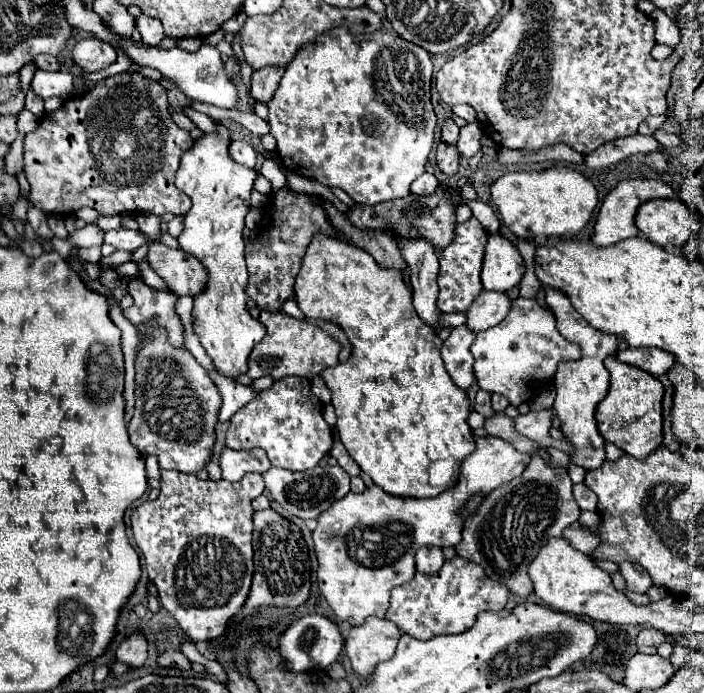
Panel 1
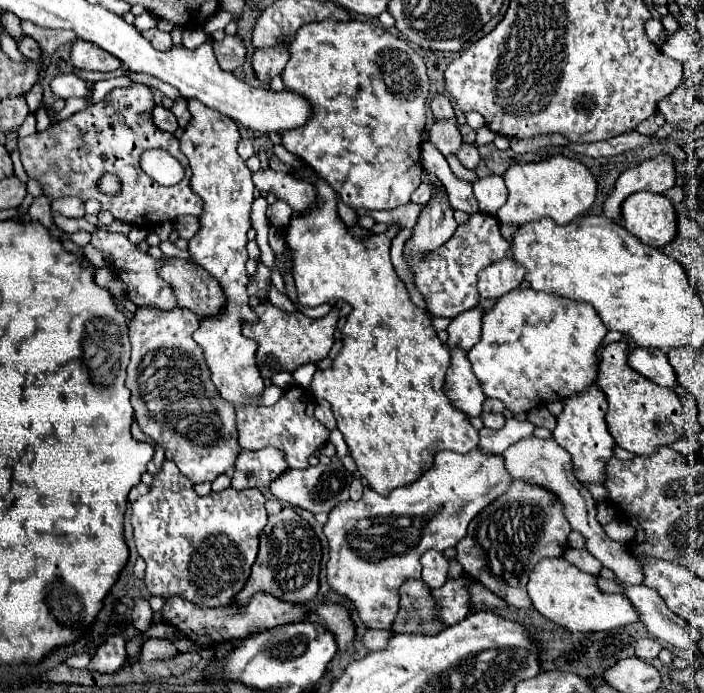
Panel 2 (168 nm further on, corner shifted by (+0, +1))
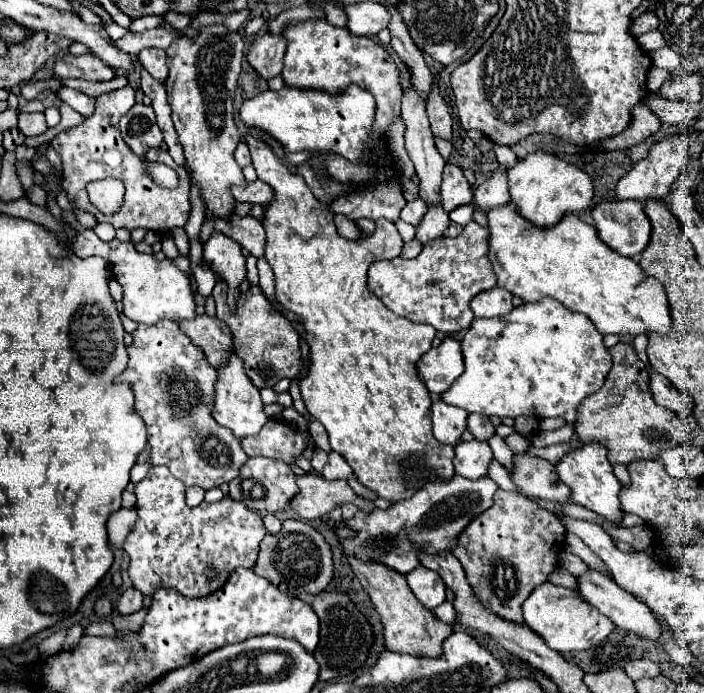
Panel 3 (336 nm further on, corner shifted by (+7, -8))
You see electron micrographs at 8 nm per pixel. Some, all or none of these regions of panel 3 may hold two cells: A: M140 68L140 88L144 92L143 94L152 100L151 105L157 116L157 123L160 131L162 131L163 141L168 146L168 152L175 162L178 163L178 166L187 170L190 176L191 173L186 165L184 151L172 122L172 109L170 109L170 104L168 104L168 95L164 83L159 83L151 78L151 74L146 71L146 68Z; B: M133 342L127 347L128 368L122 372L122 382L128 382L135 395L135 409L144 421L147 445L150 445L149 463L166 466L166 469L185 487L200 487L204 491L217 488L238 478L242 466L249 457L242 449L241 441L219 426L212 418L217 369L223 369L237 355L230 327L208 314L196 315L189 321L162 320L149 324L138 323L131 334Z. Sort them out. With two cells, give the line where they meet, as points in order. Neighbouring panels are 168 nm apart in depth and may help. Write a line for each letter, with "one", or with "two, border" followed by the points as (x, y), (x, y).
A: one
B: two, border (178, 321), (177, 323), (181, 330), (205, 359), (216, 369)

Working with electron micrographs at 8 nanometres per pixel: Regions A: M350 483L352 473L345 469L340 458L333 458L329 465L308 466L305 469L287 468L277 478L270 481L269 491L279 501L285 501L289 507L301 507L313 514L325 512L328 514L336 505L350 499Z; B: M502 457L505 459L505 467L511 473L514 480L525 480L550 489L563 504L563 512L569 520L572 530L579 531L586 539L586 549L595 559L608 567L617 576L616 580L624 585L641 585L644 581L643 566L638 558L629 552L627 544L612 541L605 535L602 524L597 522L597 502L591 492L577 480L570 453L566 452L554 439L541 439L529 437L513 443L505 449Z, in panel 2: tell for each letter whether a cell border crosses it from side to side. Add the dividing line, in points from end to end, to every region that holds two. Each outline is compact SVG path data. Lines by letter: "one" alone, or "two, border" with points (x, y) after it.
A: one
B: one

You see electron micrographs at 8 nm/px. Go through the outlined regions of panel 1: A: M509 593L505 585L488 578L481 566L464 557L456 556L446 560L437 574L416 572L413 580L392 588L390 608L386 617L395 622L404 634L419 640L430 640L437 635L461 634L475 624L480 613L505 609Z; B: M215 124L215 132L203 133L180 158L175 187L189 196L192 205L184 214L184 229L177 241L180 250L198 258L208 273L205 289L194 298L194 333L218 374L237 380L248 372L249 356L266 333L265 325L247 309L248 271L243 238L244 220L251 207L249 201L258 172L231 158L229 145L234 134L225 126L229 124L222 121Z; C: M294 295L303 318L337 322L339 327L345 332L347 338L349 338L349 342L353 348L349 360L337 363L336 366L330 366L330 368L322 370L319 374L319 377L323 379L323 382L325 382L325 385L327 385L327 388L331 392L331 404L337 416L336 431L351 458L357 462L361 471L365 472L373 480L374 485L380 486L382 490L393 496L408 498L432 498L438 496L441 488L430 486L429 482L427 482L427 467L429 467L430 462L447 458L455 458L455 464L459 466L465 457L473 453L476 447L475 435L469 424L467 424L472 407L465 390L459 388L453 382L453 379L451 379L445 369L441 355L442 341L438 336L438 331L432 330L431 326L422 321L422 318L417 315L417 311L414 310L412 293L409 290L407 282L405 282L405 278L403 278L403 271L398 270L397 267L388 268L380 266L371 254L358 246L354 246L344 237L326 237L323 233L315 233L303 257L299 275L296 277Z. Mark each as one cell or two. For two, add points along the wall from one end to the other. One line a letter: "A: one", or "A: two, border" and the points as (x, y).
A: one
B: one
C: one

